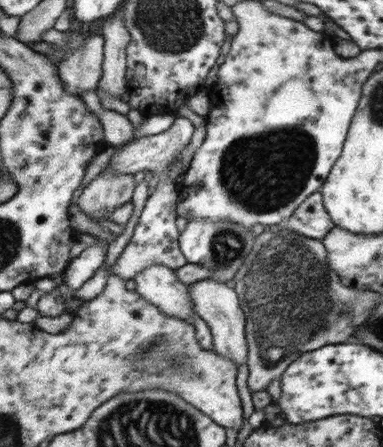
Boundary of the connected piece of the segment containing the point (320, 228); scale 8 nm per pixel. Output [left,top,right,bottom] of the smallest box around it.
[281,191,334,239]

